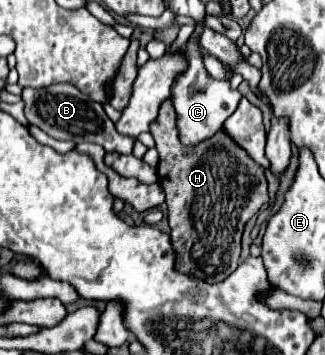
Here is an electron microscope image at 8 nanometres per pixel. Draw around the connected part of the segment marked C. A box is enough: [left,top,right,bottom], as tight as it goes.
[171,24,243,144]

